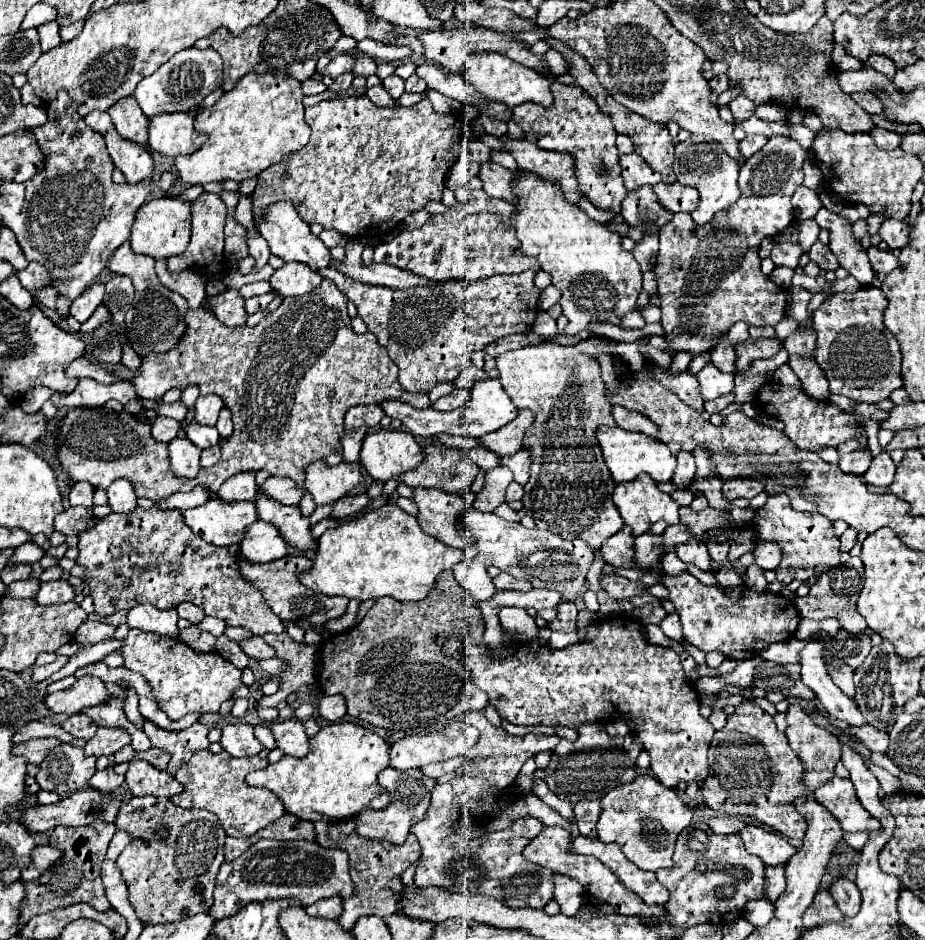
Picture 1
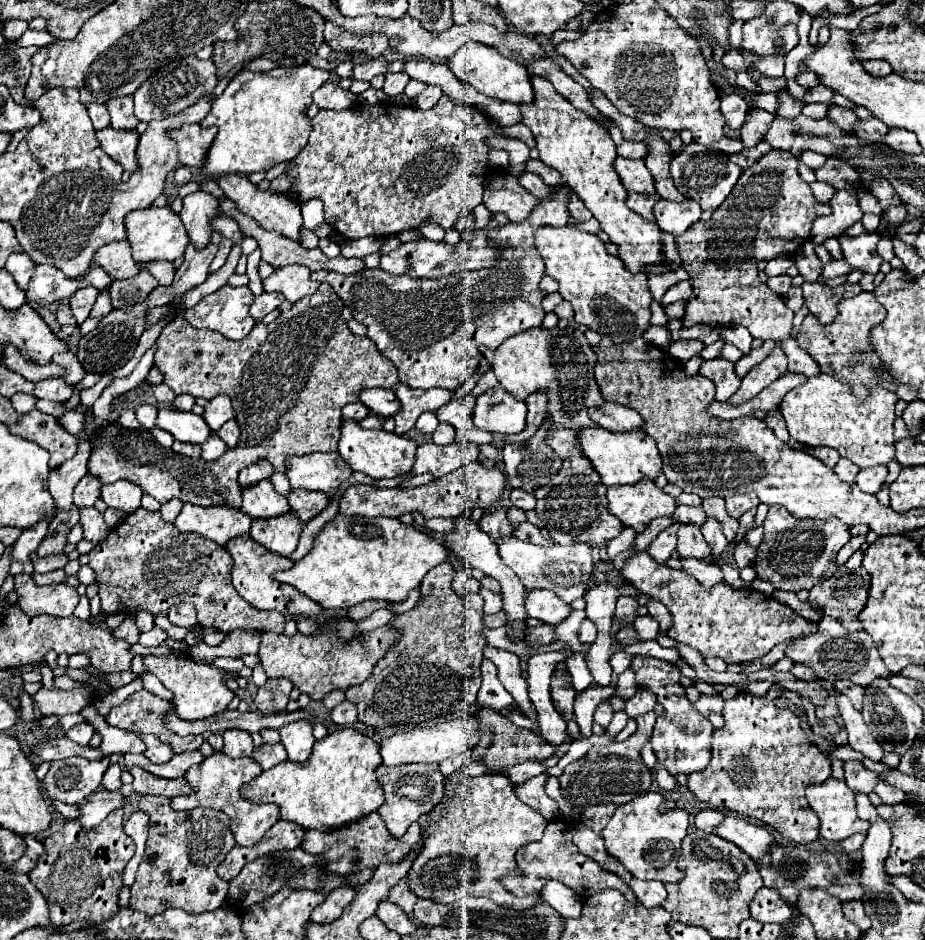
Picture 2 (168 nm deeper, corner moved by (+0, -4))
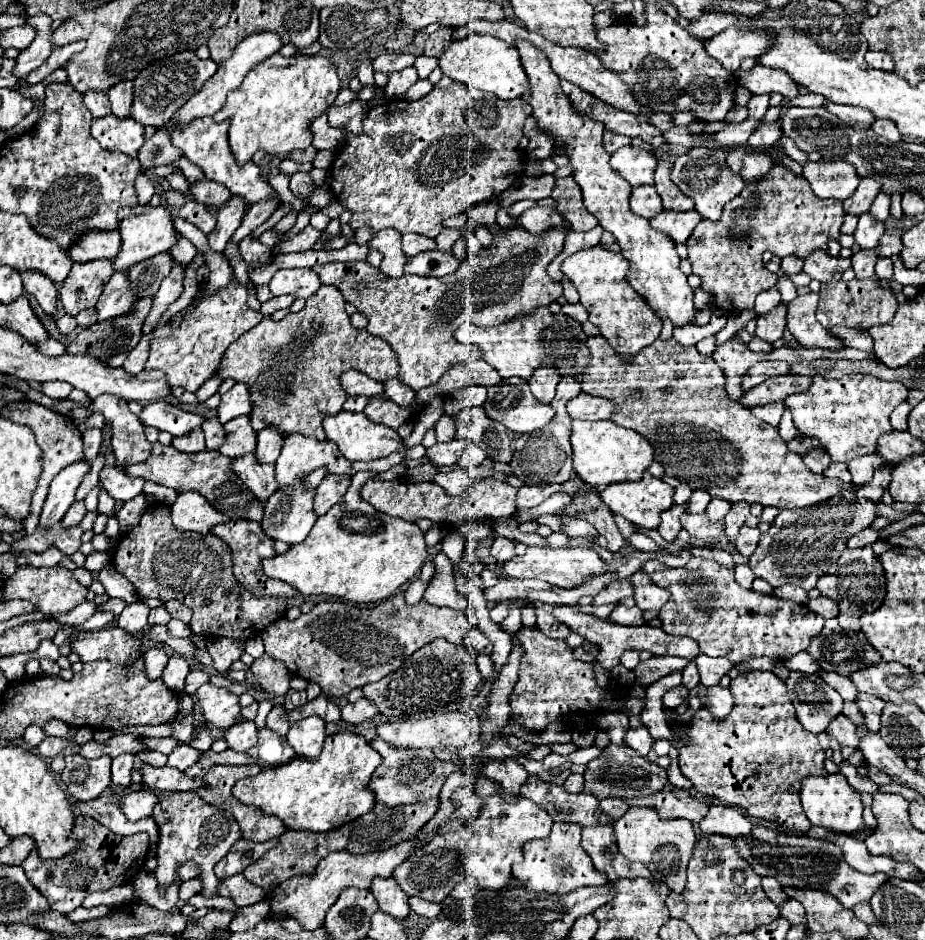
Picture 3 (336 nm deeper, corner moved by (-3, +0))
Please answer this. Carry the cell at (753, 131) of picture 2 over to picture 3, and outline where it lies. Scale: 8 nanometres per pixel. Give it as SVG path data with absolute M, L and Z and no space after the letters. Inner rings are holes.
M768 123L768 125L760 125L748 139L750 145L754 147L772 147L774 143L778 143L782 131L780 131L780 123Z

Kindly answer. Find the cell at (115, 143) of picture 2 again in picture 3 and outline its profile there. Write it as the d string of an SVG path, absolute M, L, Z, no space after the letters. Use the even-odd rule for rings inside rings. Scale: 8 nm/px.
M106 115L92 121L92 137L108 151L122 151L136 157L144 143L144 125L132 117L118 119L116 115Z

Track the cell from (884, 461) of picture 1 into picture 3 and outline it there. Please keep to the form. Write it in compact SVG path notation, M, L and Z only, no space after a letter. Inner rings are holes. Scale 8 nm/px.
M866 455L862 459L854 459L848 463L848 469L852 473L852 483L854 485L866 485L872 481L874 471L882 467L884 459L880 455Z

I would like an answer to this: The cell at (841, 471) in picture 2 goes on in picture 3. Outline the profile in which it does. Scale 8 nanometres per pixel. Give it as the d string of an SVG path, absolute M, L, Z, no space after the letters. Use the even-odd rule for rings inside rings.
M830 463L830 465L826 467L824 475L826 475L826 477L836 477L836 479L840 479L842 483L850 483L850 481L852 481L852 475L850 475L846 463Z

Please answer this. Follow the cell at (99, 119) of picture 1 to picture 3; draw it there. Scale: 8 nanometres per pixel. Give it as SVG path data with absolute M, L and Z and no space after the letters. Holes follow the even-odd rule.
M90 91L84 95L84 105L90 109L94 117L104 117L110 115L110 101L104 91Z

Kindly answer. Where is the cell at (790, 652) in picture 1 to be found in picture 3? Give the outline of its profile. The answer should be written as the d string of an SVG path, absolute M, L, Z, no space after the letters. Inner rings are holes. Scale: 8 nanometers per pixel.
M828 619L820 635L808 647L808 653L822 665L824 671L850 675L870 663L880 663L878 651L870 647L864 633L844 631L836 619Z

